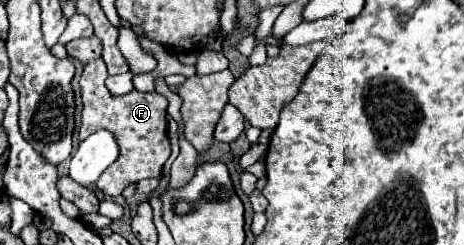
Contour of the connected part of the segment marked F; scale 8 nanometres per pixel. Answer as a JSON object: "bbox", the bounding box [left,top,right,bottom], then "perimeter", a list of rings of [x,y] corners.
{"bbox":[78,59,170,197],"perimeter":[[[94,59],[84,65],[84,71],[80,75],[80,97],[84,107],[78,135],[92,135],[100,129],[108,129],[116,137],[120,155],[112,163],[112,167],[102,173],[96,183],[96,191],[106,197],[118,197],[128,185],[148,177],[158,177],[162,173],[162,165],[170,157],[170,141],[166,135],[168,101],[156,91],[140,93],[134,89],[126,95],[112,95],[104,85],[104,77],[108,77],[108,71],[102,59]]]}

